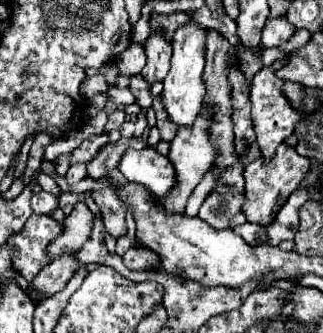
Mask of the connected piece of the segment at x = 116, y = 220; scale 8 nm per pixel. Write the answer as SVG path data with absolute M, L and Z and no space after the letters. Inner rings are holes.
M107 188L103 192L93 192L92 199L95 204L99 206L101 210L101 216L103 216L103 224L105 224L105 230L113 236L113 238L119 238L127 232L127 224L125 224L125 206L117 200L114 189Z

